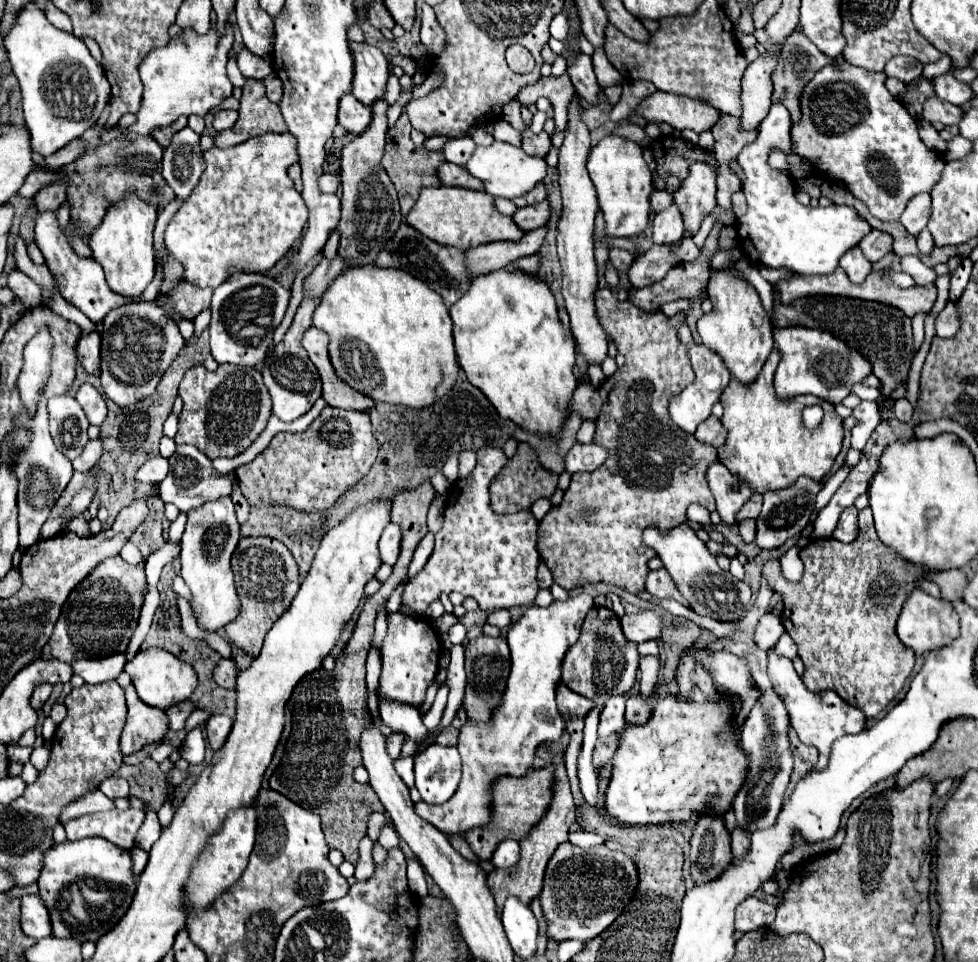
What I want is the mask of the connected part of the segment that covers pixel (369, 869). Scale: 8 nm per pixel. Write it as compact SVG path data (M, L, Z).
M364 836L364 838L360 840L360 858L358 858L358 862L356 862L356 872L354 872L356 880L368 880L368 878L372 876L372 872L374 872L372 846L374 846L374 842L372 842L368 836Z

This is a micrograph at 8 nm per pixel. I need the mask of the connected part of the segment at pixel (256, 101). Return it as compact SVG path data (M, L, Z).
M246 80L244 88L242 88L238 112L240 112L238 124L234 128L218 132L214 136L218 148L236 146L254 136L266 134L266 132L282 134L288 130L278 104L274 104L266 98L264 84L258 80Z

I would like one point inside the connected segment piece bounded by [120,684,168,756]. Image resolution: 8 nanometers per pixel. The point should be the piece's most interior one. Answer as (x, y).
(144, 724)

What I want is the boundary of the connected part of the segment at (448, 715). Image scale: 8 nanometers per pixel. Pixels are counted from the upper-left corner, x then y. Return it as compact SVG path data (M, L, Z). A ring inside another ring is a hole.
M452 646L450 650L452 660L448 666L448 676L446 676L446 684L450 688L448 694L448 706L444 710L444 718L442 718L442 726L448 726L456 714L456 710L462 704L464 698L464 686L466 686L466 672L464 672L464 648L462 646Z

